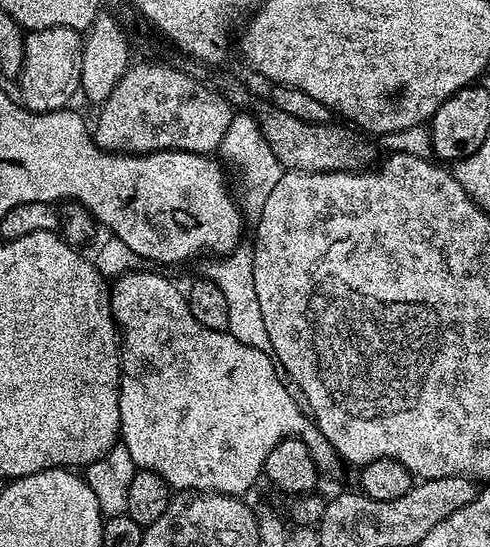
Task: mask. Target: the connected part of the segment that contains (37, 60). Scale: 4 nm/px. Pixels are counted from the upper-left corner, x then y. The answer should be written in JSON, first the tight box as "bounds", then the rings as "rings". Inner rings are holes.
{"bounds":[18,26,84,113],"rings":[[[71,26],[31,31],[24,40],[25,58],[18,77],[19,99],[22,105],[34,113],[46,113],[65,109],[74,94],[81,91],[84,38],[81,31]]]}

